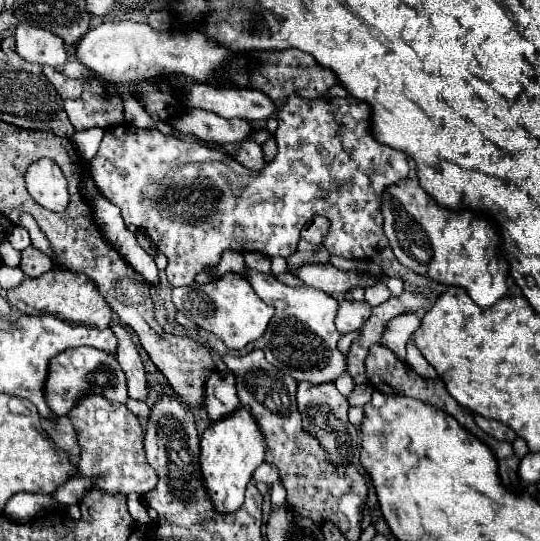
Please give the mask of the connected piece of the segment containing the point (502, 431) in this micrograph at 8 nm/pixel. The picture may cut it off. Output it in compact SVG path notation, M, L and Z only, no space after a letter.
M475 414L475 422L477 422L477 426L479 426L481 430L485 430L489 436L493 436L493 438L497 438L497 440L507 440L507 442L511 442L513 438L517 438L517 434L515 434L511 428L507 428L505 424L501 424L501 422L497 422L497 420L491 420L491 418L485 418L485 416Z

